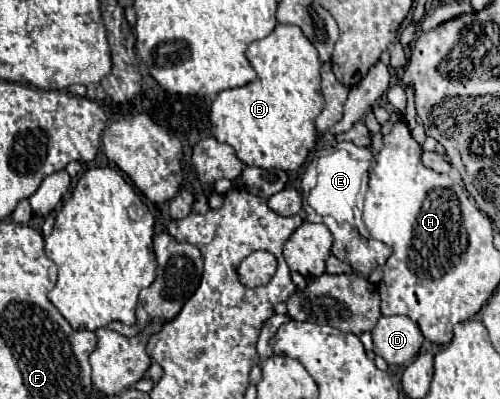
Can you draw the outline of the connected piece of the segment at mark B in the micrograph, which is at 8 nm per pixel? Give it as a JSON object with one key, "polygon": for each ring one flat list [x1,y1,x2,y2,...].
{"polygon":[[278,24,272,34,262,40,256,40,248,46,246,58,250,60,252,68,256,70,258,78,252,84,242,88,224,90,212,102,210,122,212,134,218,142,230,144,236,150,236,156,246,166,260,166,260,168,282,168,282,170,298,170,310,150,316,146,316,128,314,120,324,108,324,98,320,94,320,66,318,52,314,44,302,34,298,26,292,24]]}

